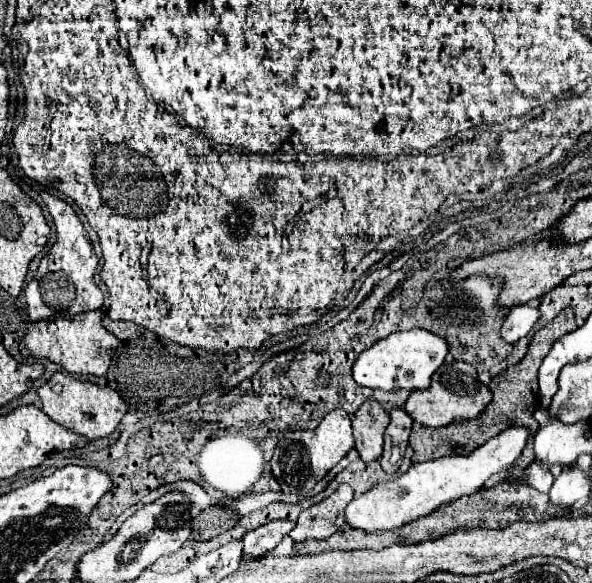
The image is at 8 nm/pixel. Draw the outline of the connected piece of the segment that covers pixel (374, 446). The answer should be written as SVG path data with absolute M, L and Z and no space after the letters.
M374 398L366 400L352 420L356 450L364 462L374 462L382 456L384 432L390 424L390 414Z

